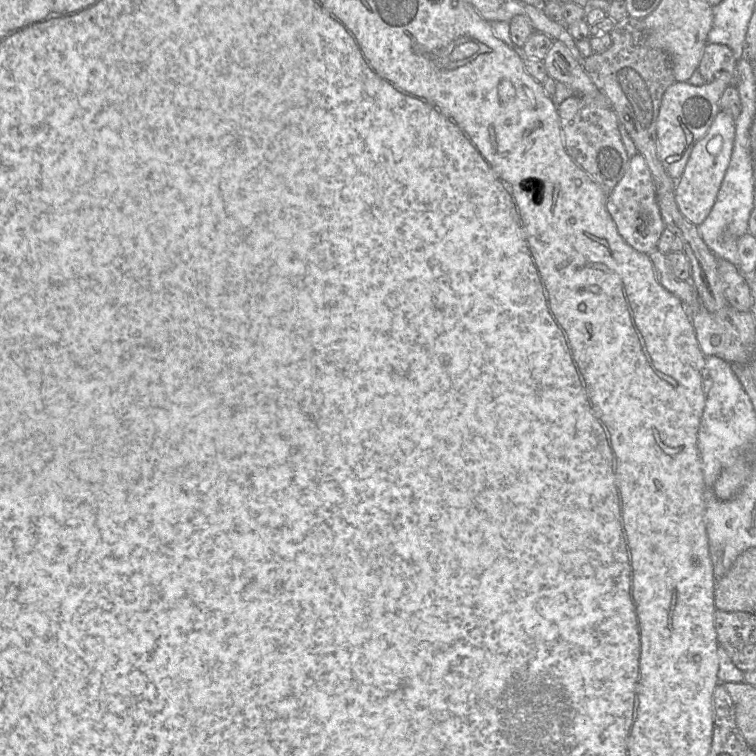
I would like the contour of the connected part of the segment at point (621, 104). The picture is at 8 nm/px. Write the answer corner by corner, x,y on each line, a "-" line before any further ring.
628,16
616,22
609,34
611,46
605,52
593,53
587,58
582,58
582,66
610,103
610,107
633,140
639,154
646,160
656,190
666,190
675,196
676,181
668,175
658,156
656,128
662,97
667,88
676,81
670,56
661,49
648,46
644,19

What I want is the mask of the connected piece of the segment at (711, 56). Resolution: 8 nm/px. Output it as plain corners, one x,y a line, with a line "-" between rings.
707,43
697,71
706,82
722,80
728,86
734,86
737,61
738,58
728,46

